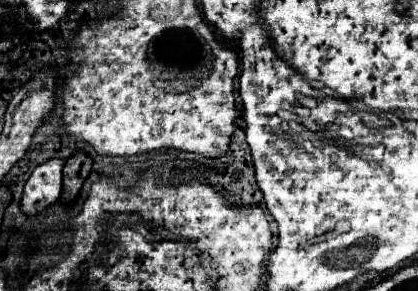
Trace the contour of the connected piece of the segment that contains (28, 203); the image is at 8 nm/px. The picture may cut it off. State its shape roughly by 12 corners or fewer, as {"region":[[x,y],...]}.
{"region":[[64,161],[34,169],[20,201],[24,215],[38,215],[58,201]]}

